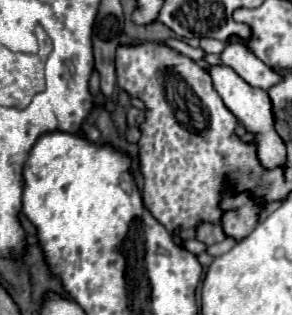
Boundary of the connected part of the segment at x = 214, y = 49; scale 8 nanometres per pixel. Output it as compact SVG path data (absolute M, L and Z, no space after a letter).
M210 37L200 39L200 48L208 54L220 54L224 50L224 43Z

